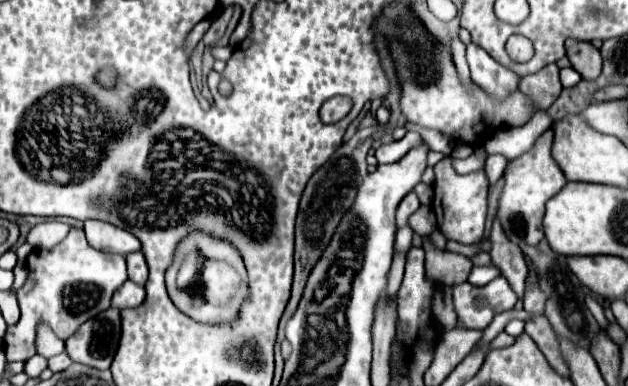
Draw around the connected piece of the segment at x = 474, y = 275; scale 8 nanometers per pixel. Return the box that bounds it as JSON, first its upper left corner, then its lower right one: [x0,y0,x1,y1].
[468,265,502,285]

